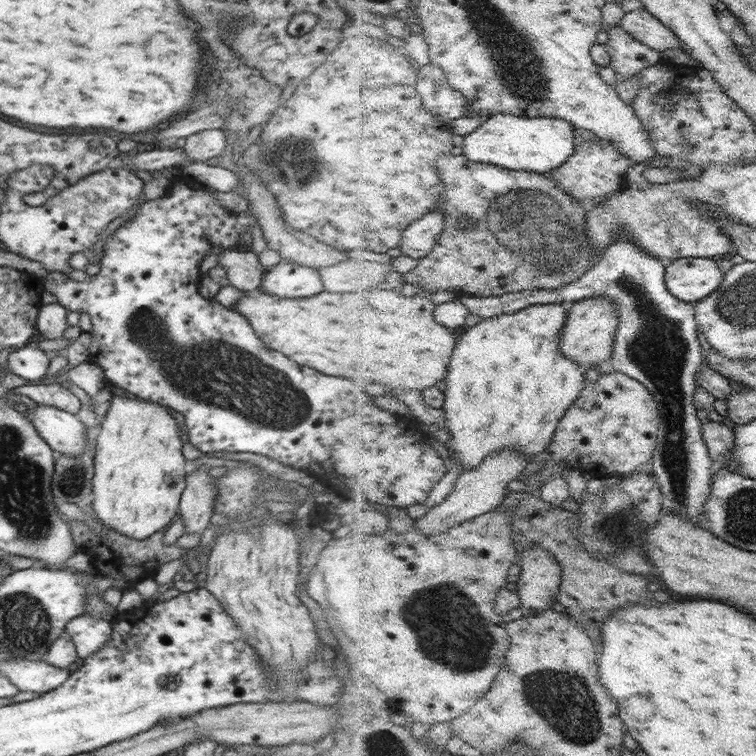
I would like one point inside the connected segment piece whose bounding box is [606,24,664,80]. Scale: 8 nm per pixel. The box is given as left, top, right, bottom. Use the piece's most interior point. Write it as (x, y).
(631, 56)

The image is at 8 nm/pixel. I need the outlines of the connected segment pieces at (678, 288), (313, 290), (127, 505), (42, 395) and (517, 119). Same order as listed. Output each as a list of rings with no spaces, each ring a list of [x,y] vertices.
[[[681,258],[668,262],[669,289],[682,300],[697,304],[721,288],[725,281],[722,266],[709,258]]]
[[[284,260],[265,270],[258,289],[278,298],[308,298],[324,290],[318,274],[318,269]]]
[[[116,395],[102,418],[96,442],[91,505],[98,520],[118,535],[136,540],[168,527],[178,516],[187,476],[182,438],[168,407]]]
[[[58,383],[48,385],[26,384],[18,388],[20,395],[28,396],[34,402],[65,409],[70,414],[80,410],[80,400],[69,389]]]
[[[494,114],[480,128],[465,136],[463,154],[474,162],[497,165],[510,170],[535,170],[547,174],[565,166],[566,162],[577,154],[575,128],[572,122],[564,118]]]

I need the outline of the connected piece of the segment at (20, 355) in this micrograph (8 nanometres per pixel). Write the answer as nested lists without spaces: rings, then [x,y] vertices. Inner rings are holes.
[[[40,337],[37,342],[32,342],[30,345],[16,349],[9,354],[6,368],[10,373],[32,382],[44,379],[51,358],[48,352],[38,348],[37,343],[42,340],[43,338]]]

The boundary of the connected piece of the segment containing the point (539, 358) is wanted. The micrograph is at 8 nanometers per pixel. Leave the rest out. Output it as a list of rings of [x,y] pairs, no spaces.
[[[563,303],[534,305],[515,313],[496,315],[492,318],[482,320],[479,325],[470,328],[463,334],[463,337],[458,343],[458,348],[455,350],[453,361],[449,368],[448,378],[446,378],[448,389],[446,390],[447,401],[444,411],[446,412],[447,423],[449,424],[448,428],[453,434],[453,442],[451,441],[446,446],[450,450],[450,458],[453,456],[459,459],[464,466],[464,471],[482,465],[491,454],[504,449],[523,450],[523,453],[526,453],[532,460],[534,455],[544,453],[555,441],[558,427],[563,421],[563,418],[569,412],[570,408],[572,408],[572,405],[581,397],[581,394],[588,385],[586,378],[588,370],[576,359],[571,359],[568,355],[565,355],[561,349],[563,332],[565,332],[567,322],[569,322],[569,313],[570,305]]]

